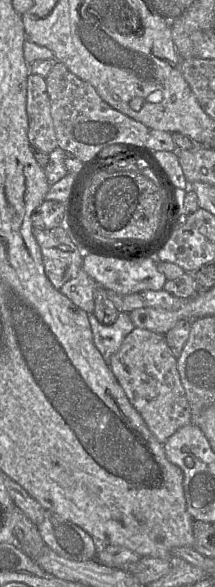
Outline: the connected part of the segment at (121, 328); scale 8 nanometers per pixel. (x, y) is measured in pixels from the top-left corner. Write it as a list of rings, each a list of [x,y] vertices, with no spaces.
[[[120,312],[116,321],[111,325],[101,324],[96,316],[88,314],[94,345],[101,353],[106,363],[122,345],[125,337],[135,329],[128,312]]]

